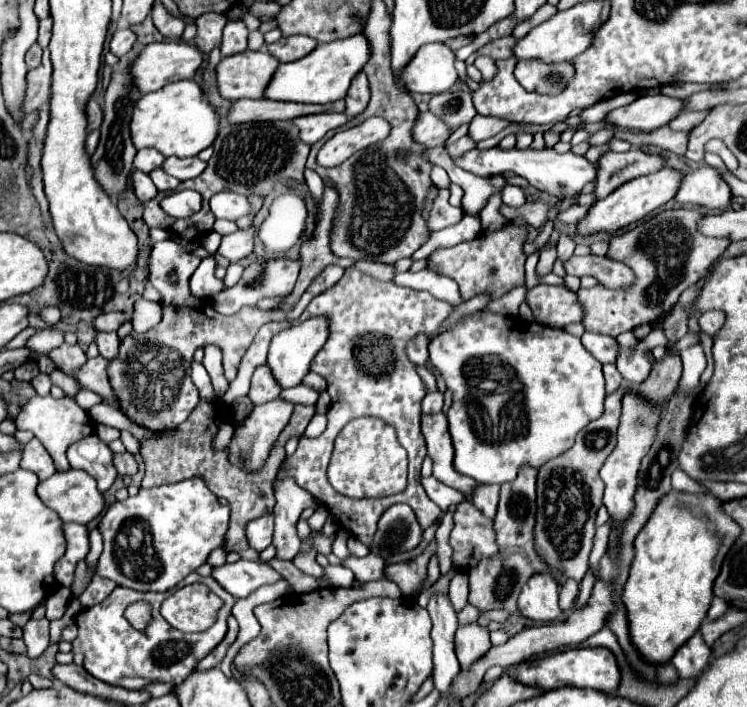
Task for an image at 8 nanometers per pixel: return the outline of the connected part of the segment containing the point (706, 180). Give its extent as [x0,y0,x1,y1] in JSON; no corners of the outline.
[675,166,731,210]

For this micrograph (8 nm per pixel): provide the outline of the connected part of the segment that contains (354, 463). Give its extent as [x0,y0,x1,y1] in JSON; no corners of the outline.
[327,418,407,498]

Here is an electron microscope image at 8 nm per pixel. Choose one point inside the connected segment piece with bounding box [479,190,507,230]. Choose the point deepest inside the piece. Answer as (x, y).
(491, 219)

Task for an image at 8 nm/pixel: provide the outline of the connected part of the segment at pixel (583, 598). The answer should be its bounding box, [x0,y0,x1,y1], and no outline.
[575,568,595,608]

